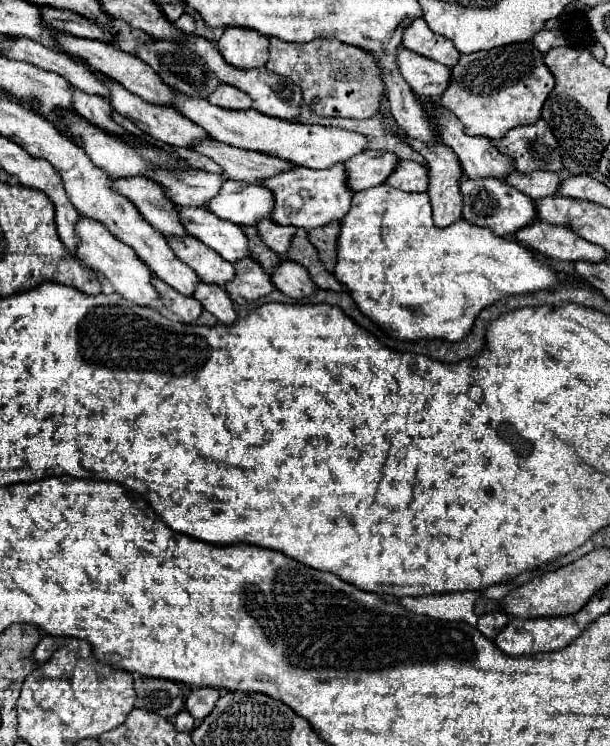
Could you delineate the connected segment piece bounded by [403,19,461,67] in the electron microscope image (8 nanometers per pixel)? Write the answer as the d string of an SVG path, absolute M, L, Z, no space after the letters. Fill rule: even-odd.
M423 19L411 21L411 25L405 29L403 47L417 55L433 59L437 63L443 63L447 67L455 65L461 57L461 53L455 49L455 45L449 39L445 39L443 35L433 33Z

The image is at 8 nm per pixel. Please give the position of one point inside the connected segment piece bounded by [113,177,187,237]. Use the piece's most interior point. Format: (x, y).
(148, 196)

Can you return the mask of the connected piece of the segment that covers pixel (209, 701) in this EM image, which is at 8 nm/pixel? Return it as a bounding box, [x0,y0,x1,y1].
[185,687,219,721]

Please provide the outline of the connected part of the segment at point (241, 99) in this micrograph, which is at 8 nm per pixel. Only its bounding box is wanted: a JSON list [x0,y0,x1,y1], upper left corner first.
[209,85,251,111]

